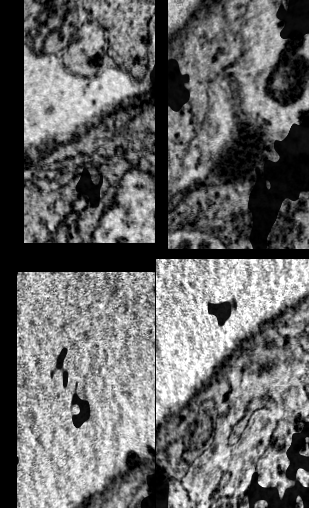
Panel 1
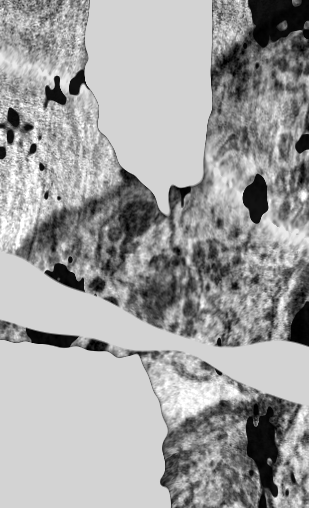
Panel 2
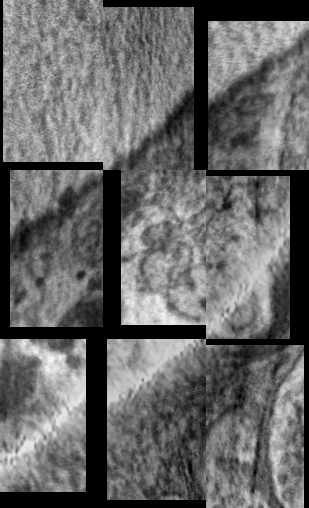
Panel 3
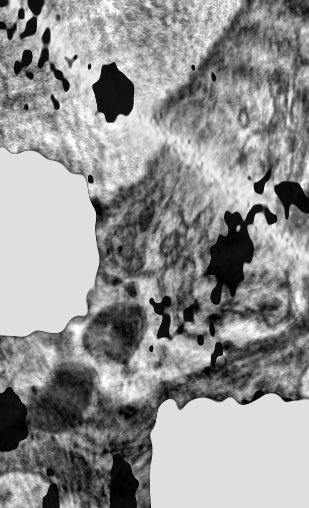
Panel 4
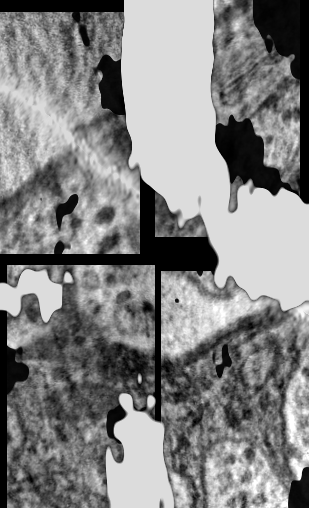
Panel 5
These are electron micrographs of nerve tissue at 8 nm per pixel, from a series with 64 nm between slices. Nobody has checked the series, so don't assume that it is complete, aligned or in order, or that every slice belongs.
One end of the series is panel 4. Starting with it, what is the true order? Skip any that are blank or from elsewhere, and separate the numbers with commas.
4, 3, 1, 2, 5

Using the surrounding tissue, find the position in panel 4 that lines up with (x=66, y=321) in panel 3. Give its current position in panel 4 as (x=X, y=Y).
(x=97, y=324)

